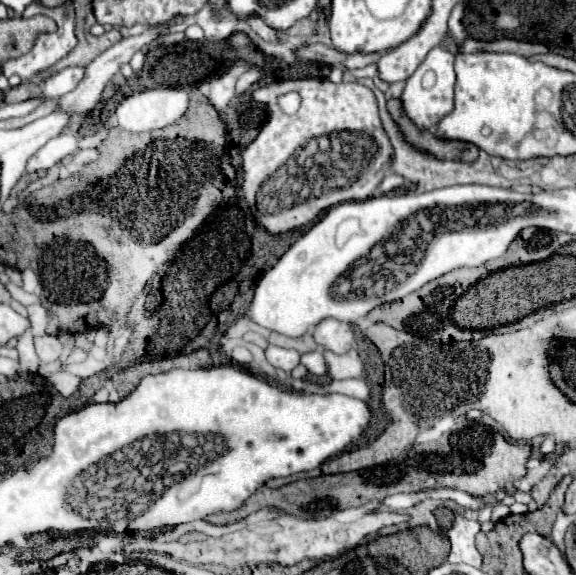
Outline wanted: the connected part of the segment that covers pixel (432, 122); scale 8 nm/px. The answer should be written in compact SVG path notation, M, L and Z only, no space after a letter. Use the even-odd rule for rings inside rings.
M434 47L428 53L428 57L420 63L420 67L414 71L414 75L406 81L406 87L400 95L404 113L420 131L434 129L438 121L442 121L442 117L446 117L454 109L454 83L454 53L444 47Z

